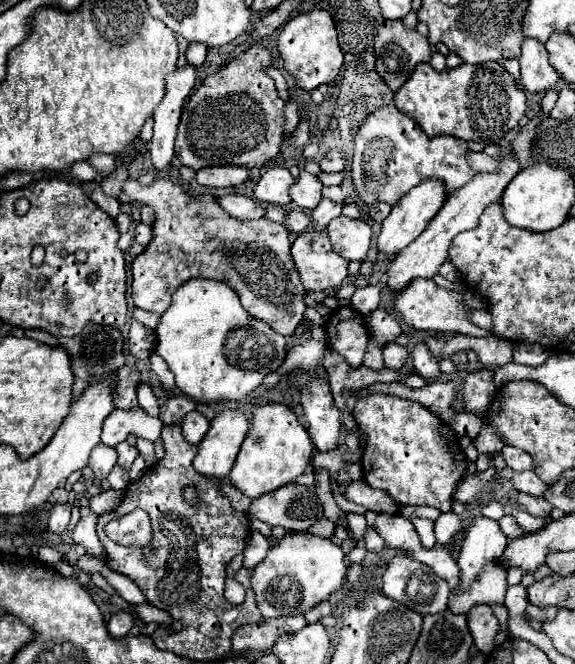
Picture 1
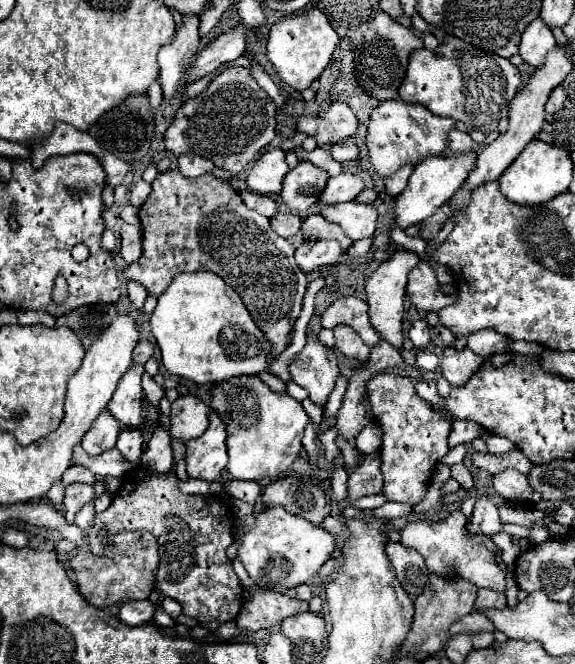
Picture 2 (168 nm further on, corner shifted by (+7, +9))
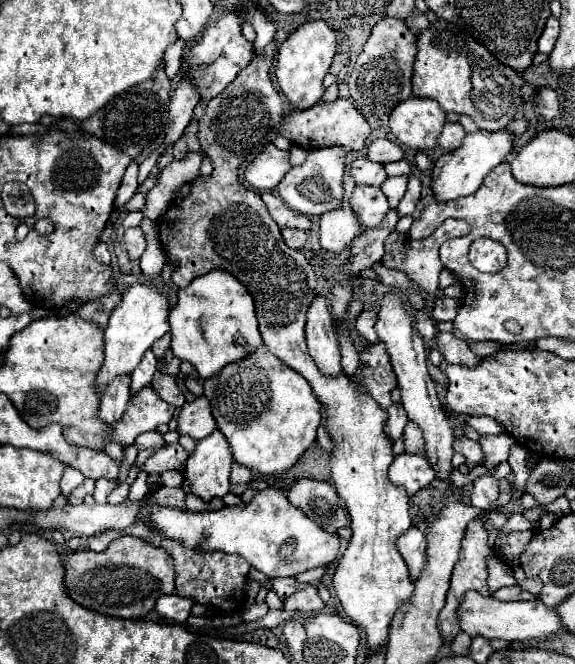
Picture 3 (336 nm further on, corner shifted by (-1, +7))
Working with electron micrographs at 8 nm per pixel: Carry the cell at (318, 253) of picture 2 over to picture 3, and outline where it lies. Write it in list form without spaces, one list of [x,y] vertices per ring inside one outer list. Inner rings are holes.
[[[350,205],[336,211],[342,211],[342,215],[324,213],[320,217],[320,245],[332,253],[340,253],[342,249],[346,249],[350,241],[366,229],[358,223],[358,217]]]

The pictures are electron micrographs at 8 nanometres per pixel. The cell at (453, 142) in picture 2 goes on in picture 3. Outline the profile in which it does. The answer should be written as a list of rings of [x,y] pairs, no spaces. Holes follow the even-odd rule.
[[[446,123],[440,137],[438,137],[438,145],[444,147],[446,151],[454,151],[462,145],[464,135],[466,135],[466,131],[462,129],[460,123]]]

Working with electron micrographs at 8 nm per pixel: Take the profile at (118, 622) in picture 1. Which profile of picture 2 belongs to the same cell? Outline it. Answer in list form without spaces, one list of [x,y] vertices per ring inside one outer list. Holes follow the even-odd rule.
[[[148,599],[144,601],[128,601],[124,605],[120,605],[118,609],[118,621],[126,623],[126,625],[142,625],[148,623],[154,615],[156,605]]]

